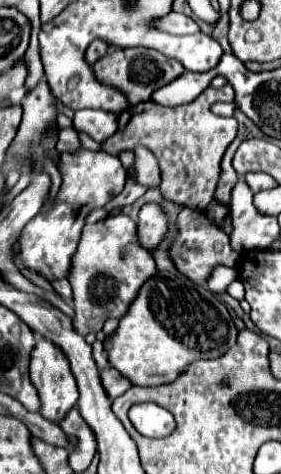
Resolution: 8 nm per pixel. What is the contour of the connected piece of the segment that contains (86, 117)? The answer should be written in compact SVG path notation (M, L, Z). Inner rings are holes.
M78 110L74 116L74 128L101 143L116 132L118 119L115 114L104 110Z

